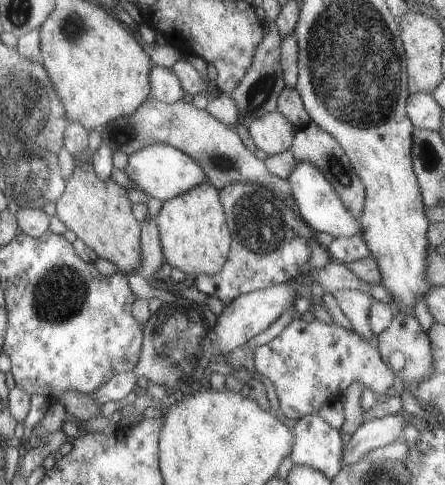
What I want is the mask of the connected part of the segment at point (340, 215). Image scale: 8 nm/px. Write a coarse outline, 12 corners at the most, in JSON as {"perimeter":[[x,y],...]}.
{"perimeter":[[297,162],[287,180],[296,214],[335,238],[361,223],[317,166]]}

